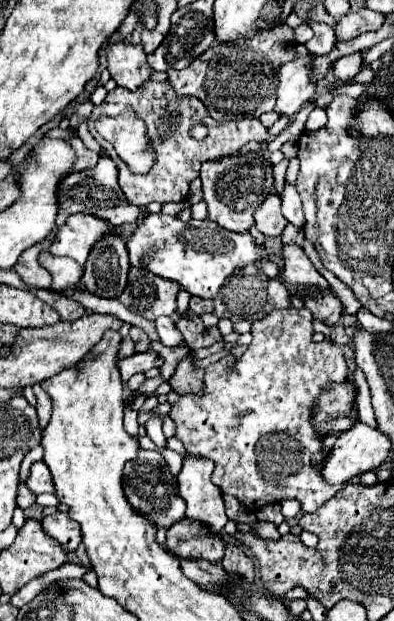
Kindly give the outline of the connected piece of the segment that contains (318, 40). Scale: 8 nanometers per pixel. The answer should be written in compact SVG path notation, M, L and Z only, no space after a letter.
M309 23L311 29L313 29L313 37L305 43L305 47L309 49L309 53L313 55L325 55L329 53L329 49L333 49L333 43L335 43L335 33L331 29L331 25L325 25L325 23Z

